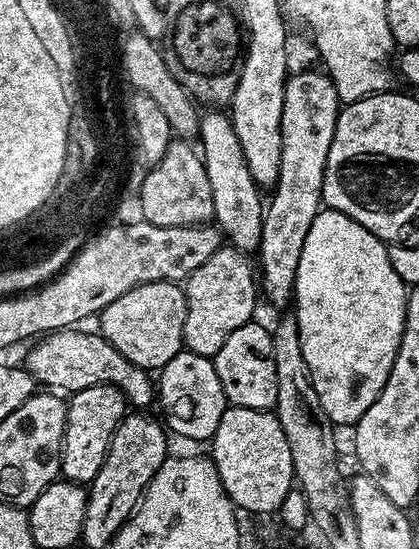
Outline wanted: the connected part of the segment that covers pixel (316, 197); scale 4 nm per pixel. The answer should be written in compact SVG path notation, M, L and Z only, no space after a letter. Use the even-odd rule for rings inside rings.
M317 70L318 72L298 72L289 77L284 90L284 114L280 118L280 130L282 131L282 149L280 150L280 174L278 175L278 183L273 185L272 192L274 197L269 197L268 203L265 205L262 213L262 233L260 234L260 246L257 251L256 258L262 262L260 264L260 288L276 307L282 308L285 304L291 303L294 295L294 283L296 282L296 274L300 266L300 254L304 254L304 238L308 238L308 230L312 230L312 222L318 217L319 212L323 211L324 205L322 202L322 187L324 186L324 170L326 169L326 159L328 158L328 146L332 146L332 138L336 134L336 118L340 111L340 101L336 94L336 86L326 75L325 71Z

